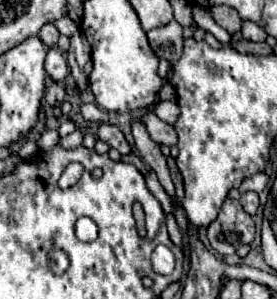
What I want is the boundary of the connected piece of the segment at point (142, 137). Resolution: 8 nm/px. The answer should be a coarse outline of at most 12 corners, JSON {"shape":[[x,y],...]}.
{"shape":[[131,120],[141,158],[155,170],[165,190],[175,196],[167,160],[149,138],[143,120]]}

